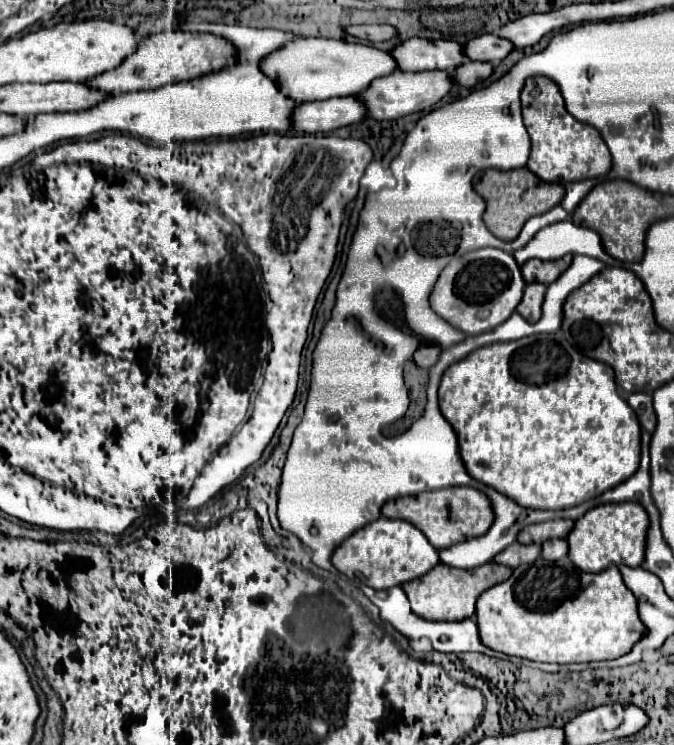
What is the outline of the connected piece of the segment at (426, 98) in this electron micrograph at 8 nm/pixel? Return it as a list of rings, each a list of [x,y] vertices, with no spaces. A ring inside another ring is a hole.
[[[398,69],[398,73],[392,73],[390,77],[374,79],[362,95],[368,107],[368,117],[382,121],[382,119],[398,119],[418,111],[428,111],[454,87],[456,87],[456,81],[452,73],[448,71],[438,71],[438,69],[436,71],[400,71]]]

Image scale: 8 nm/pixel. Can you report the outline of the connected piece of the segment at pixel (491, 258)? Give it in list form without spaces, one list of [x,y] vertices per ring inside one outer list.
[[[478,249],[452,259],[442,271],[430,295],[432,309],[452,327],[466,335],[486,333],[504,323],[518,307],[524,291],[524,279],[516,259],[502,249]]]

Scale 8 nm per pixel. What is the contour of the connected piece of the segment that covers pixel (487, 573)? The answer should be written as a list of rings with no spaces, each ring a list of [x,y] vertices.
[[[438,563],[430,573],[426,573],[424,577],[418,577],[414,581],[408,581],[402,585],[404,593],[410,599],[412,611],[422,617],[422,619],[430,619],[430,621],[452,621],[452,619],[466,619],[472,617],[476,613],[476,599],[490,587],[506,581],[512,575],[512,569],[500,563],[486,563],[474,569],[454,569],[448,565]]]

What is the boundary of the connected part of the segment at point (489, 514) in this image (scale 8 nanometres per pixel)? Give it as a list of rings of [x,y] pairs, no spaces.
[[[446,487],[438,491],[424,491],[418,495],[396,497],[382,507],[382,515],[388,519],[410,521],[412,525],[422,529],[422,533],[436,549],[444,549],[454,543],[484,535],[494,521],[494,509],[490,499],[472,487]]]

